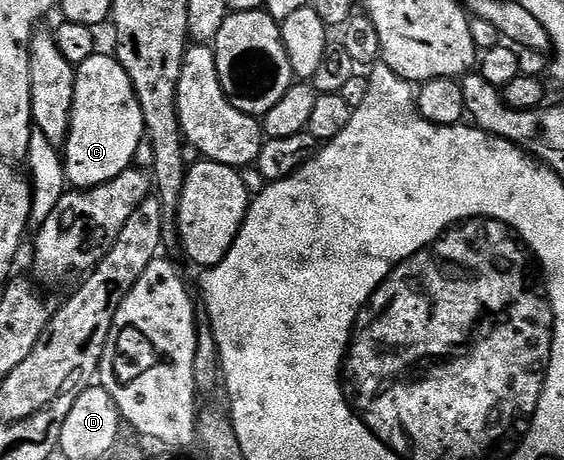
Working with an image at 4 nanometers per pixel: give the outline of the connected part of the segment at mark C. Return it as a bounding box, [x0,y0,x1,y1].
[62,55,145,189]

